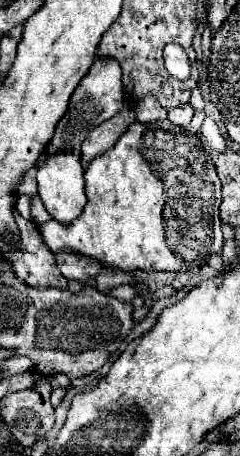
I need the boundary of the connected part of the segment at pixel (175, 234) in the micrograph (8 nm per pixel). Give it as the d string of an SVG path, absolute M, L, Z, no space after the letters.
M133 122L117 144L99 154L85 170L87 206L85 212L69 226L47 222L39 228L43 242L57 252L59 246L73 248L95 258L113 272L189 272L201 268L211 254L221 252L223 236L203 236L203 228L195 228L195 220L187 224L187 216L179 212L179 200L163 204L163 188L167 188L167 172L175 166L175 150L189 150L199 142L189 130L173 122L139 124Z

